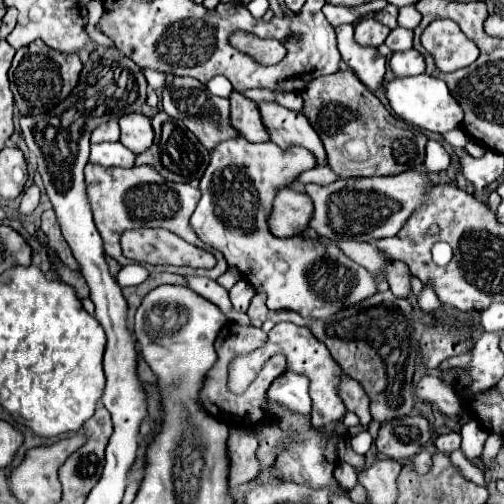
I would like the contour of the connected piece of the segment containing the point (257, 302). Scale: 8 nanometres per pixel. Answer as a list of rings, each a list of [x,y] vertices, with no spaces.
[[[255,295],[255,297],[253,297],[253,301],[251,301],[249,309],[247,309],[247,315],[249,315],[251,319],[273,321],[273,319],[269,319],[269,317],[267,317],[267,315],[269,315],[269,309],[267,309],[267,305],[265,305],[265,295]]]

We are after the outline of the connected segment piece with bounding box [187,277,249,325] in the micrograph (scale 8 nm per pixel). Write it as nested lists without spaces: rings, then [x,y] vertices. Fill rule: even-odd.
[[[187,277],[189,281],[189,287],[199,293],[201,297],[205,297],[207,301],[215,303],[221,313],[229,319],[229,321],[235,321],[239,325],[249,325],[249,317],[245,313],[237,313],[233,307],[231,307],[231,301],[229,301],[229,295],[227,295],[227,289],[223,289],[217,281],[211,281],[207,277]]]

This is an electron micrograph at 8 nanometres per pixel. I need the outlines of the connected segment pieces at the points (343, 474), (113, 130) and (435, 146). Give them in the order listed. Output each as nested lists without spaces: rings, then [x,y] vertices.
[[[344,462],[337,465],[337,469],[333,471],[333,477],[337,479],[340,486],[347,490],[352,489],[358,483],[357,476],[357,471],[351,465]]]
[[[107,121],[107,123],[99,125],[93,131],[91,143],[103,143],[103,141],[119,141],[119,125],[117,125],[117,121]]]
[[[428,140],[426,145],[425,167],[427,167],[427,171],[433,171],[433,173],[445,171],[449,167],[449,155],[441,147],[439,141]]]

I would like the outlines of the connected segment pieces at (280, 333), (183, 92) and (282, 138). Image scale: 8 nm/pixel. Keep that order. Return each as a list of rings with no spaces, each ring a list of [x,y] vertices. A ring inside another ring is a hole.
[[[277,323],[271,331],[269,331],[269,341],[261,347],[261,351],[267,357],[273,357],[277,353],[287,357],[287,369],[291,369],[293,373],[301,373],[309,379],[309,395],[313,399],[313,413],[311,413],[311,425],[313,427],[327,427],[335,421],[341,421],[341,417],[345,415],[345,405],[337,395],[337,383],[339,383],[339,375],[341,371],[337,369],[337,363],[333,361],[333,357],[329,355],[329,349],[315,339],[315,335],[307,329],[307,327],[299,327],[293,323]]]
[[[173,77],[163,87],[161,101],[163,101],[165,113],[169,117],[173,117],[173,119],[183,121],[209,151],[217,143],[237,137],[237,131],[229,125],[229,99],[211,95],[209,89],[201,81],[197,81],[197,79],[191,79],[191,77]]]
[[[261,101],[257,105],[263,125],[273,143],[283,149],[287,149],[289,145],[307,147],[317,157],[319,165],[325,163],[325,149],[321,145],[321,139],[303,113],[289,111],[273,101]]]

